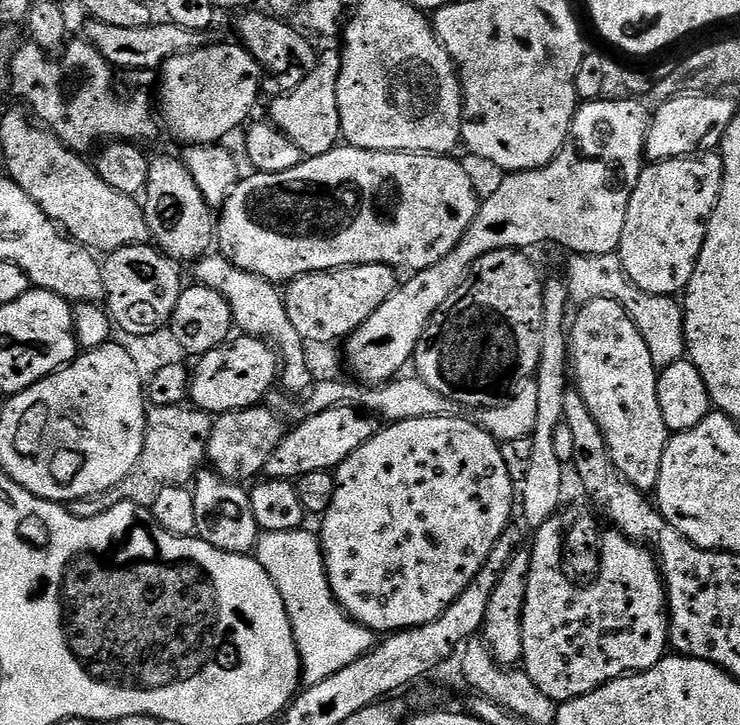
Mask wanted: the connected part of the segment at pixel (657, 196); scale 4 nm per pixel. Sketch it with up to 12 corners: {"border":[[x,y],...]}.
{"border":[[660,158],[636,178],[618,253],[661,298],[683,293],[724,159]]}

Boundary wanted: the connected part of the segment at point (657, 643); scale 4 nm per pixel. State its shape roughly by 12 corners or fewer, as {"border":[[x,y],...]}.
{"border":[[535,533],[522,671],[550,699],[664,659],[666,589],[620,538],[589,588]]}

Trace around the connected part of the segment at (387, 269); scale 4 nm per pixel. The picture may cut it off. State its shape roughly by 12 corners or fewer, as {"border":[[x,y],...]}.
{"border":[[350,264],[287,281],[301,340],[361,328],[398,286],[391,264]]}

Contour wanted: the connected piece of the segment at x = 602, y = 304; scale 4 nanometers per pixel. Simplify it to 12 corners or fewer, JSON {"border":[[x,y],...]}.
{"border":[[617,300],[579,305],[570,364],[614,466],[654,486],[658,370]]}

